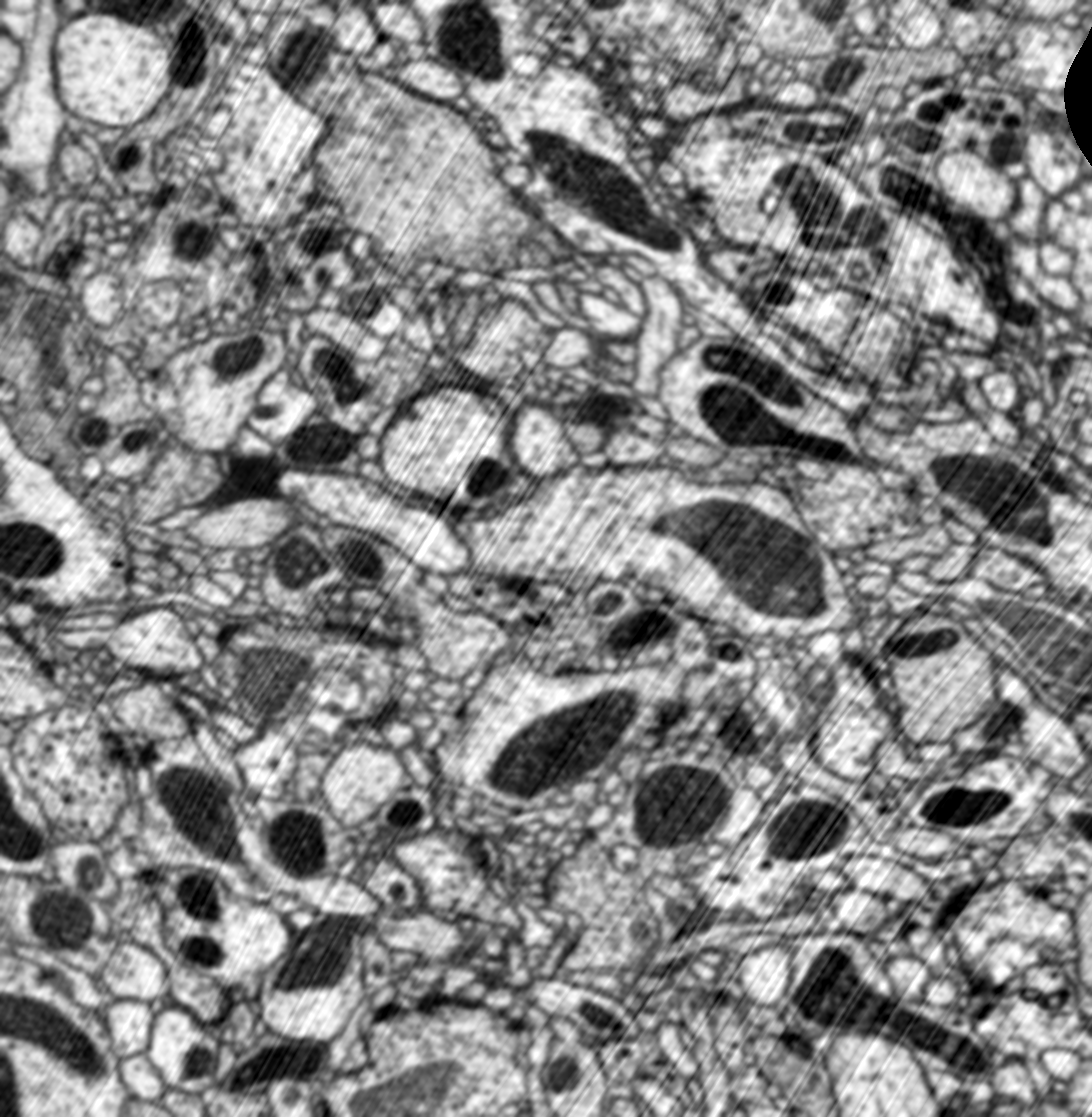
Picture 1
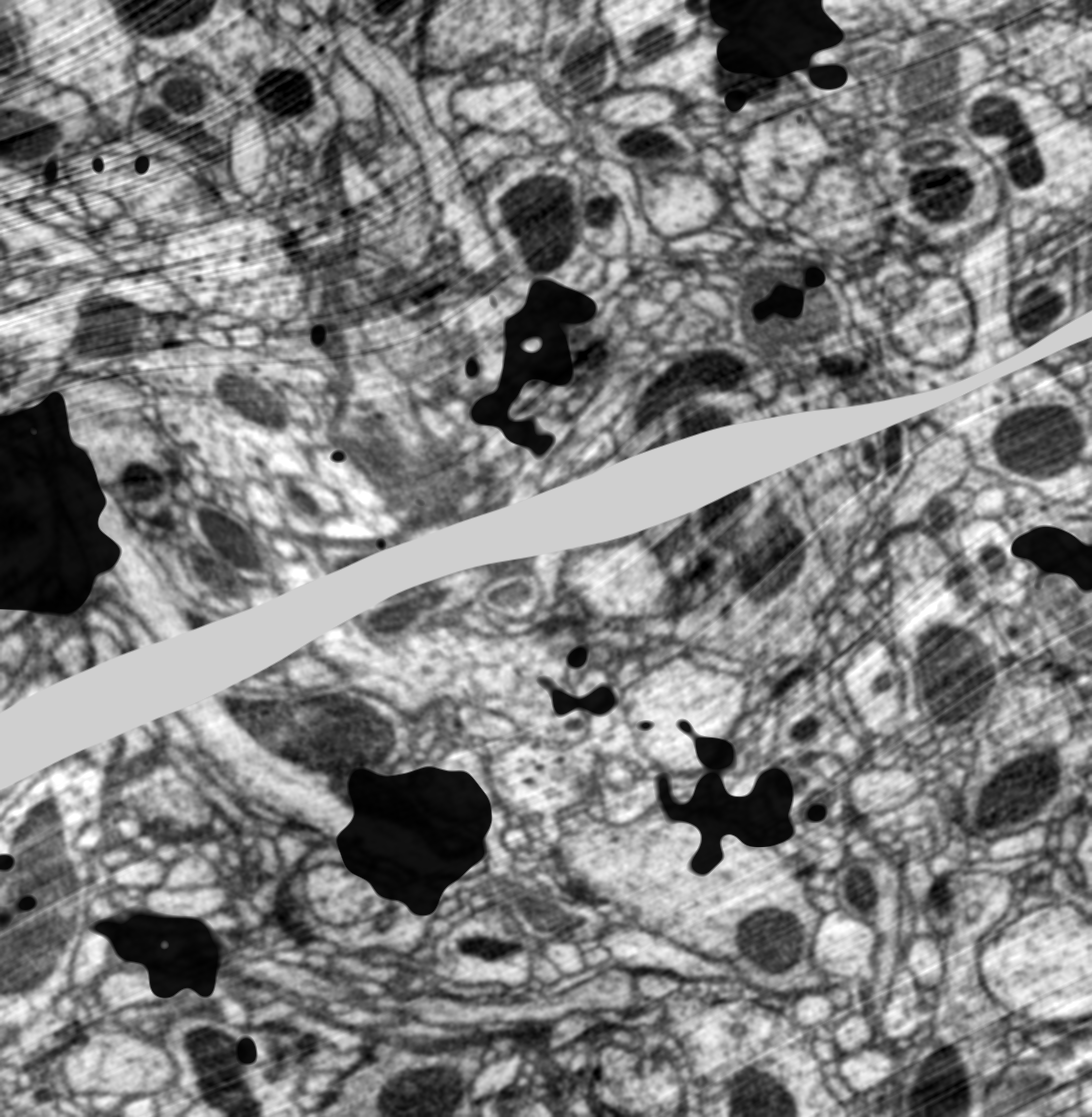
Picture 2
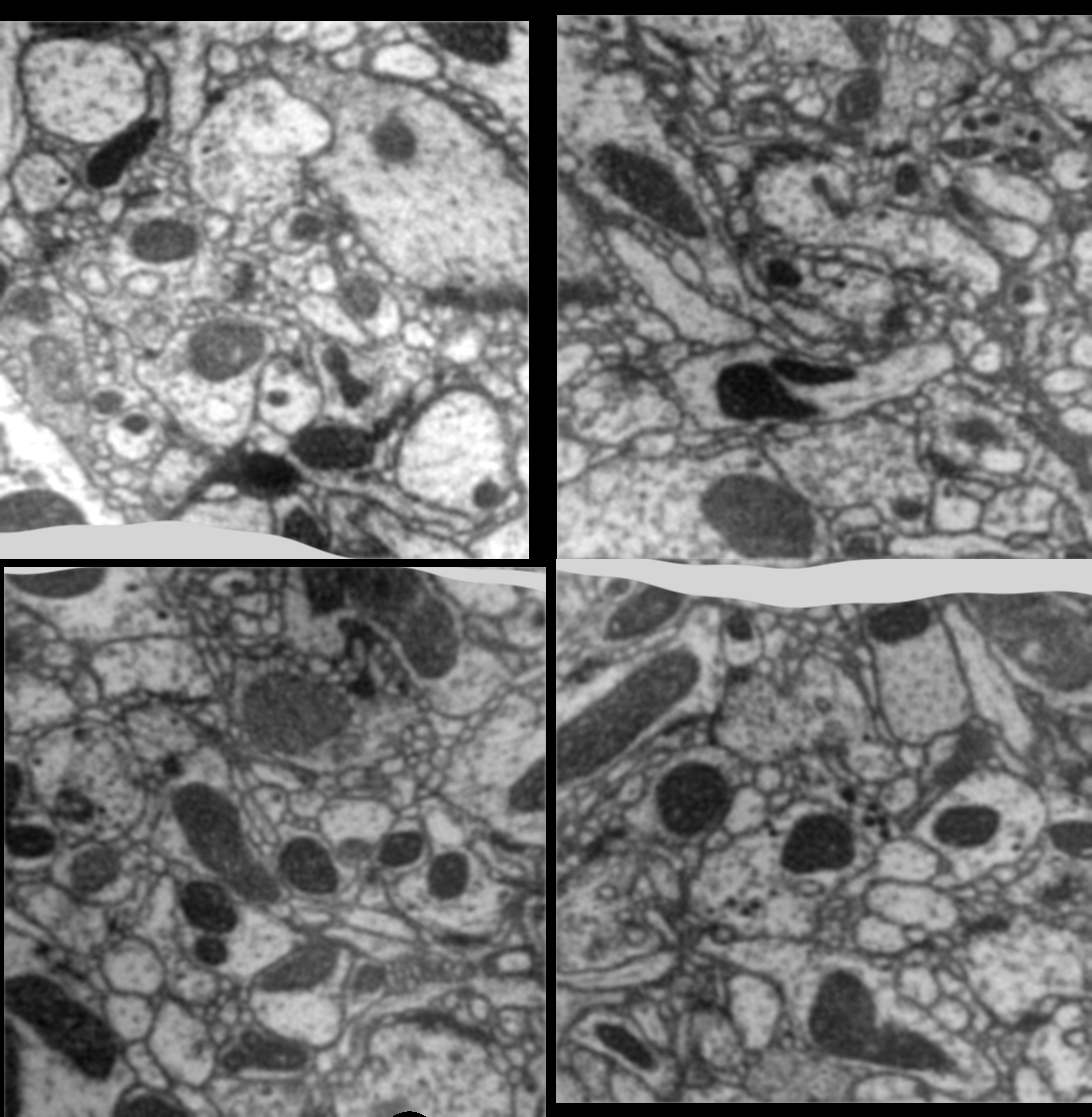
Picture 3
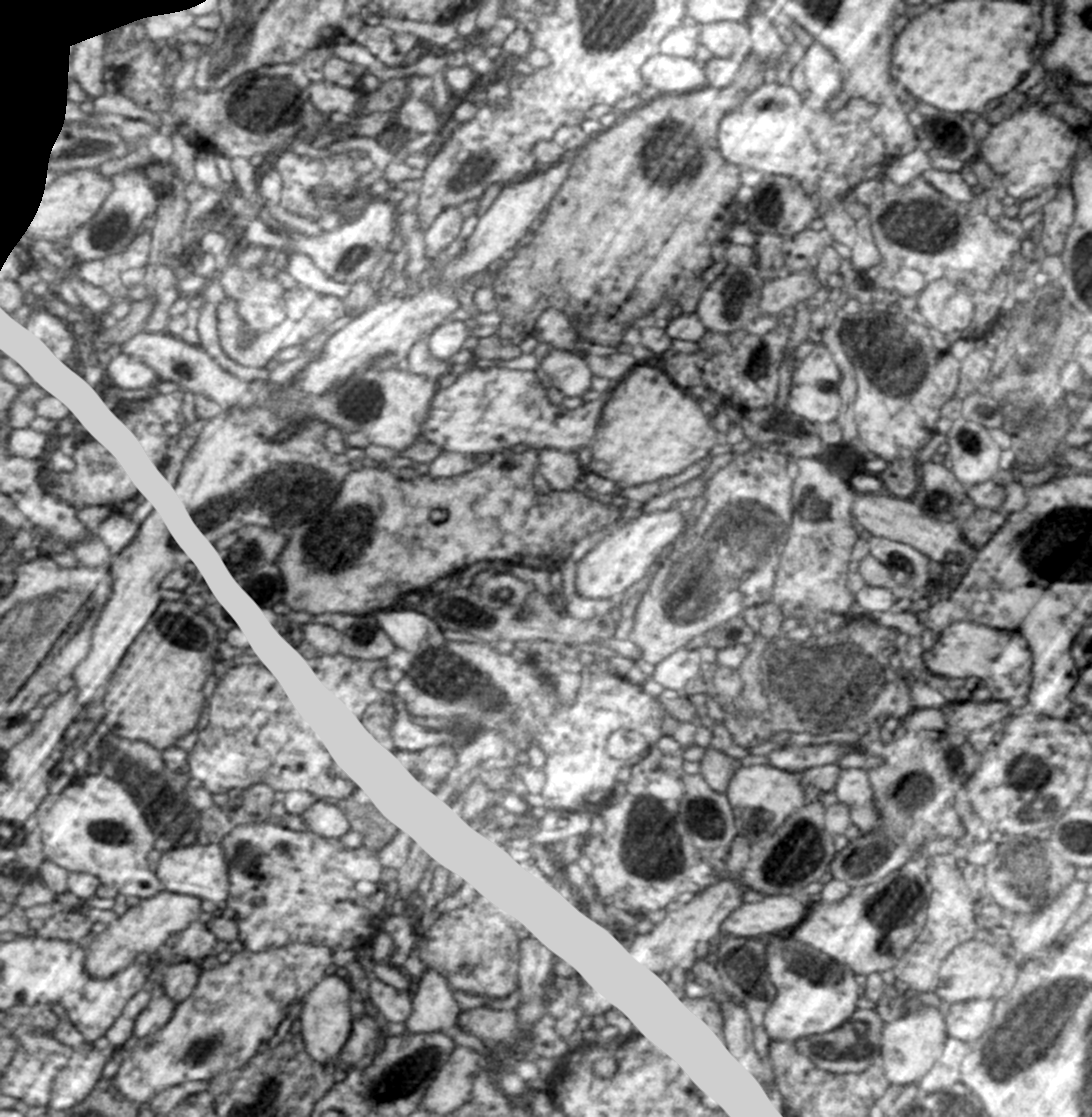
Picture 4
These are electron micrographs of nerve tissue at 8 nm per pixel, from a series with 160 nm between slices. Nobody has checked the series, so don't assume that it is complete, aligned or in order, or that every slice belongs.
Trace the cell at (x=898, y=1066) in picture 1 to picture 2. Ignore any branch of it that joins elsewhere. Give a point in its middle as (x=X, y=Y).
(x=74, y=35)

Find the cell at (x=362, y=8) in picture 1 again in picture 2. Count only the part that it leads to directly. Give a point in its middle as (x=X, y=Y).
(x=855, y=1032)

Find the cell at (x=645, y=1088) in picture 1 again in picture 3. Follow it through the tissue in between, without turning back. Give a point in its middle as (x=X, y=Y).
(x=634, y=1096)

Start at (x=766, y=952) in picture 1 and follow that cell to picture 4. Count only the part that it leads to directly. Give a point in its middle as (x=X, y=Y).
(x=325, y=1022)

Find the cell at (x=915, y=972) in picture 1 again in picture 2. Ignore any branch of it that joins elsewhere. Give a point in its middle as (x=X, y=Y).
(x=120, y=227)

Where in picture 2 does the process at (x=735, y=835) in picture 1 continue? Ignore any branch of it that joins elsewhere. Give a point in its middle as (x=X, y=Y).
(x=243, y=336)

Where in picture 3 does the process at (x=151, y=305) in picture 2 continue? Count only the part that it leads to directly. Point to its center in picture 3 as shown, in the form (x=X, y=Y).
(x=906, y=862)

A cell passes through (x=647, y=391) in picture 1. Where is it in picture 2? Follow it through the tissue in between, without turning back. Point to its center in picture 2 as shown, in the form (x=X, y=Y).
(x=564, y=954)

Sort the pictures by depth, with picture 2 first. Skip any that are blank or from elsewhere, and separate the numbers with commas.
2, 4, 3, 1

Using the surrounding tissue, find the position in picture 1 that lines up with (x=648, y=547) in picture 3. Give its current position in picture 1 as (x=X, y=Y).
(x=636, y=566)

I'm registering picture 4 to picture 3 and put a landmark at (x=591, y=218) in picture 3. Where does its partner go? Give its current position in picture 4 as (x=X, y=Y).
(x=531, y=208)

